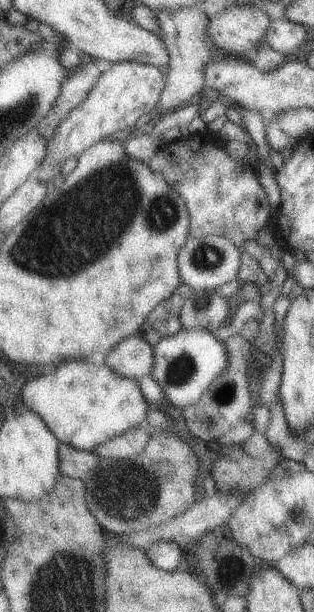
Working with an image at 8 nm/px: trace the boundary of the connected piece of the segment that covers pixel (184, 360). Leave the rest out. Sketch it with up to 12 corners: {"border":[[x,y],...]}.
{"border":[[182,329],[154,350],[153,379],[182,409],[231,365],[227,342]]}

